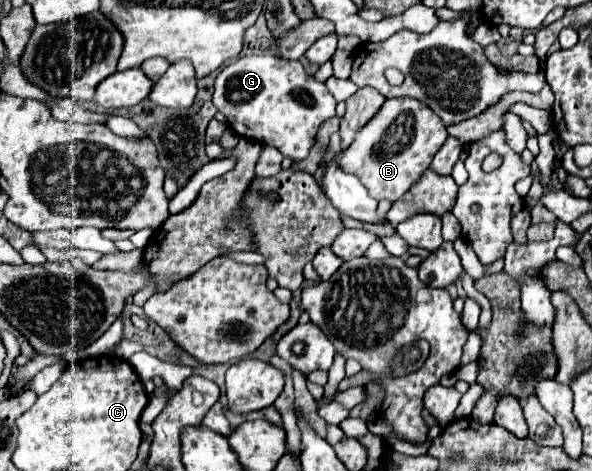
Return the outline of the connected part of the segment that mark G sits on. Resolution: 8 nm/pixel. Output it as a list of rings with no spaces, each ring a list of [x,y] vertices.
[[[252,54],[234,60],[216,76],[214,106],[228,118],[236,134],[274,146],[282,156],[298,162],[314,146],[318,128],[334,116],[336,100],[322,82],[304,72],[300,62]]]

